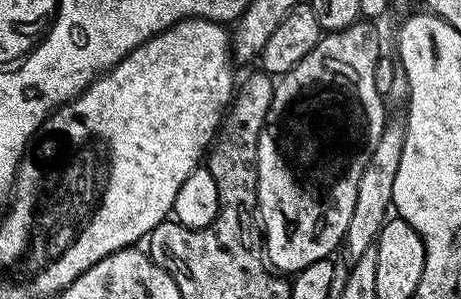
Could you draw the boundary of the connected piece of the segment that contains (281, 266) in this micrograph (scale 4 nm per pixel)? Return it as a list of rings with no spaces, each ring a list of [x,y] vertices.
[[[357,22],[340,32],[321,35],[314,50],[275,81],[274,102],[259,134],[256,210],[266,259],[277,273],[295,274],[314,262],[329,259],[331,252],[341,247],[350,214],[354,214],[359,179],[388,121],[385,97],[374,86],[374,70],[382,52],[380,36],[371,26]]]

